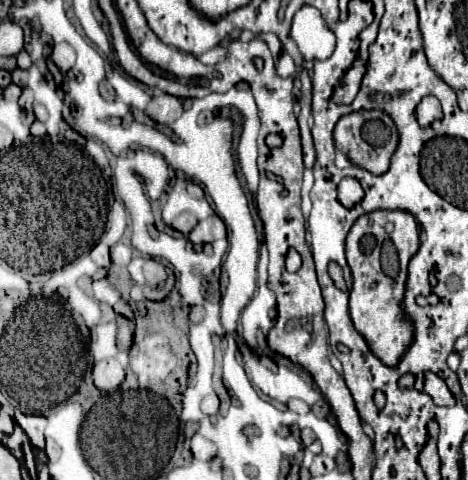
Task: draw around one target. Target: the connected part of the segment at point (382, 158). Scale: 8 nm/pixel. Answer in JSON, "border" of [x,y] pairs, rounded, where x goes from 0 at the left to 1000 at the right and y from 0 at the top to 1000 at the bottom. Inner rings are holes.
{"border":[[[769,229],[739,238],[722,250],[714,267],[714,296],[726,317],[735,317],[752,338],[769,350],[782,350],[795,363],[821,363],[833,346],[833,329],[842,325],[855,283],[842,250],[816,229]]]}

